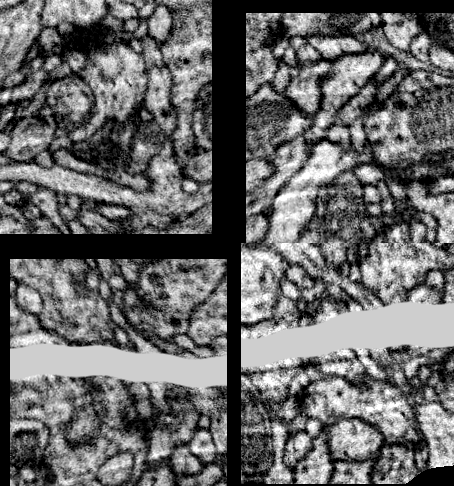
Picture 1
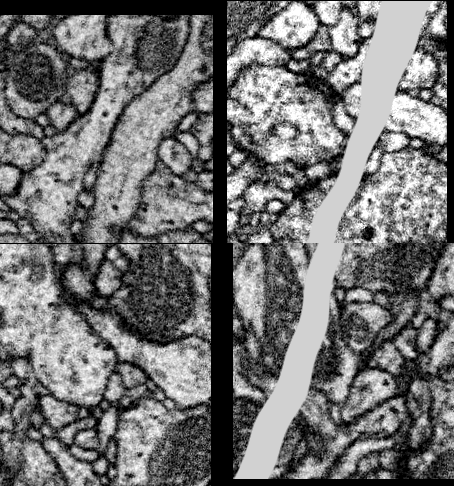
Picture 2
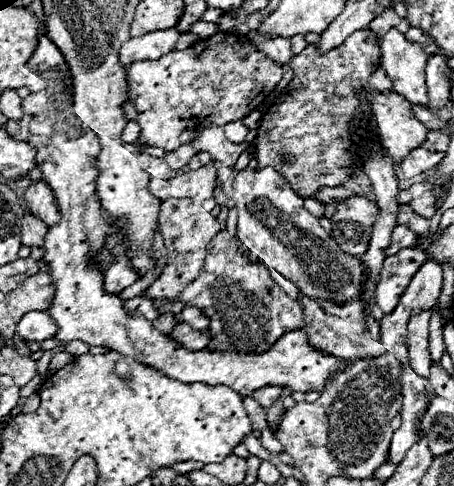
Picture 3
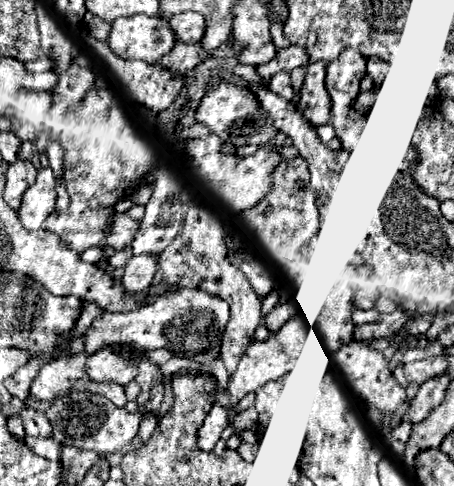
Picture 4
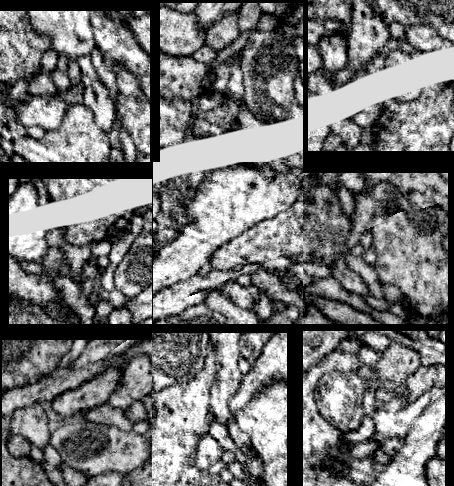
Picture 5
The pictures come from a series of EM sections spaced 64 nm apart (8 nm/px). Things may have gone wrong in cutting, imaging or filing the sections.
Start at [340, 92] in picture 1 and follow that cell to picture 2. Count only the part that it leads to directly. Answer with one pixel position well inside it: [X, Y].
[81, 36]

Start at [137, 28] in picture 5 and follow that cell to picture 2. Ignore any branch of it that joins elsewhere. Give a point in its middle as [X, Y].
[453, 273]

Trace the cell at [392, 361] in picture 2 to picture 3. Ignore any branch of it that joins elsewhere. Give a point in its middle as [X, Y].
[402, 239]

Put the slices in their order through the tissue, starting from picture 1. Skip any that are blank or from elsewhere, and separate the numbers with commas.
1, 5, 4, 3, 2

